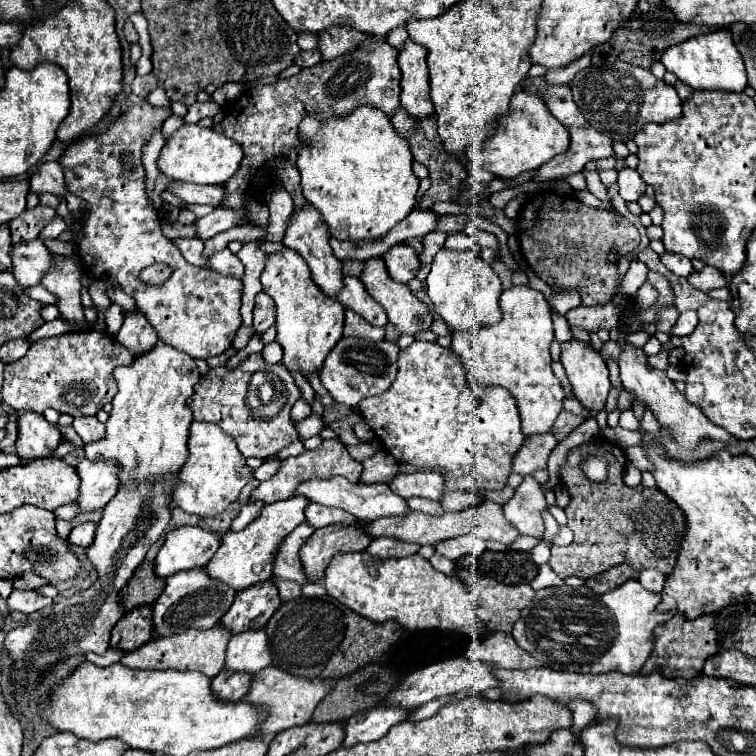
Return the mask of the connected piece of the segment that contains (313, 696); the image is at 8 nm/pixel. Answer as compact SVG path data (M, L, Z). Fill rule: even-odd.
M267 666L259 674L253 676L247 700L253 702L253 704L259 704L259 706L267 708L269 716L267 716L267 722L263 724L261 730L267 732L267 734L277 734L277 732L283 732L287 728L301 726L301 724L309 722L315 706L331 692L331 686L333 686L331 680L323 680L323 678L307 680L303 676L289 674L289 672L281 670L281 668ZM255 678L257 678L257 682L255 682Z

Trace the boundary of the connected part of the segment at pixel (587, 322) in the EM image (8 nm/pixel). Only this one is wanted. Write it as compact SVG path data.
M605 304L603 308L571 308L565 314L567 322L571 326L585 328L589 332L597 332L599 329L611 330L619 322L619 310L613 304Z

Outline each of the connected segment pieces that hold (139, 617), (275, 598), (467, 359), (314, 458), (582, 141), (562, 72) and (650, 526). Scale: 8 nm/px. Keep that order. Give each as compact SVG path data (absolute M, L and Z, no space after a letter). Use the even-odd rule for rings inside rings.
M139 606L129 610L113 628L111 646L123 652L131 652L141 648L151 638L153 638L153 608Z
M265 580L263 584L253 584L251 588L241 590L221 624L225 624L233 634L251 628L263 628L279 606L281 598L277 586L273 580Z
M513 286L501 294L503 320L475 332L453 332L451 352L463 362L471 386L501 386L517 400L525 436L545 434L563 410L565 392L551 370L549 344L553 322L545 296L529 286Z
M331 438L331 440L323 440L319 448L315 450L305 450L303 454L299 456L291 456L291 458L285 458L281 460L281 466L277 470L275 476L271 476L269 480L261 482L253 494L251 494L251 500L263 500L265 504L269 502L277 502L277 500L287 500L291 496L295 496L295 488L305 482L305 480L311 480L311 478L331 478L331 476L345 476L347 480L351 482L359 482L359 476L361 476L361 462L353 460L347 452L347 446L337 440L337 438Z
M567 128L571 136L571 144L563 156L549 160L543 168L537 170L535 182L553 180L559 176L569 176L581 172L589 160L599 160L607 156L615 156L611 148L611 138L597 132L595 128Z
M587 52L587 56L581 56L579 60L575 60L575 64L567 64L567 68L557 68L555 72L547 72L545 78L549 84L569 84L573 76L583 68L587 68L589 64L591 64L591 54Z
M595 438L567 452L567 460L559 468L559 472L571 498L569 506L565 508L565 514L569 518L567 524L573 530L575 540L567 548L551 546L551 560L549 560L549 566L561 578L569 576L591 578L623 562L631 564L635 570L655 568L663 574L673 572L677 562L677 548L685 532L683 512L679 510L677 504L667 500L667 496L657 488L627 486L621 478L627 464L627 458L623 454L625 452L621 446L605 438ZM587 454L601 454L607 458L609 462L607 482L595 484L581 474L579 464L581 460L585 460Z

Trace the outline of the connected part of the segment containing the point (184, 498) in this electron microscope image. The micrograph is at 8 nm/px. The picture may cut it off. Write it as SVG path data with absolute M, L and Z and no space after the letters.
M193 422L189 430L189 460L179 472L181 484L175 488L175 506L197 516L215 516L237 500L241 488L253 480L253 470L239 452L235 440L215 424Z

